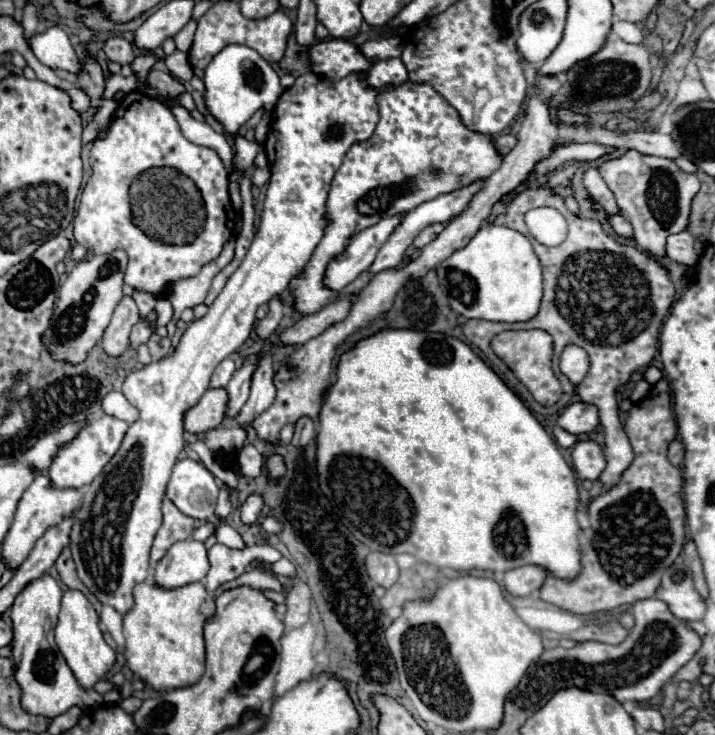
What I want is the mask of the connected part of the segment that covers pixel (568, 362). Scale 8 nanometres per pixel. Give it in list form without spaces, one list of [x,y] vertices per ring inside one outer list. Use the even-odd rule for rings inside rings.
[[[578,346],[564,348],[560,356],[560,370],[570,378],[574,386],[578,386],[584,380],[588,368],[590,368],[590,360],[584,348],[578,348]]]

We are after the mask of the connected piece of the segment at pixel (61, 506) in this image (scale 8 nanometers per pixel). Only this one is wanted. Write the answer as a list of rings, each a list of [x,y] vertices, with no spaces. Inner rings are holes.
[[[40,474],[30,488],[24,492],[24,496],[18,502],[18,510],[16,510],[16,518],[14,524],[2,544],[2,560],[6,566],[10,568],[18,568],[22,564],[22,560],[26,560],[26,556],[30,554],[30,550],[34,548],[36,540],[50,528],[56,526],[64,520],[64,516],[70,516],[78,504],[82,502],[82,492],[76,488],[54,488],[50,478]]]

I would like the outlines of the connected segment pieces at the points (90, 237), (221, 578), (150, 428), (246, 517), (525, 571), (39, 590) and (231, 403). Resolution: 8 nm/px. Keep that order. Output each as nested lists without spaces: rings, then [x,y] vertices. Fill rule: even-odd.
[[[130,92],[120,100],[120,106],[116,108],[108,132],[104,138],[96,138],[92,142],[92,150],[90,150],[90,164],[92,164],[92,176],[88,180],[88,184],[84,186],[82,198],[80,198],[80,206],[74,218],[74,238],[78,244],[86,246],[90,250],[90,256],[96,254],[104,254],[104,252],[112,252],[112,250],[126,250],[130,262],[128,262],[128,270],[126,270],[126,284],[130,284],[136,290],[144,290],[156,296],[166,296],[168,292],[168,284],[180,280],[180,278],[190,278],[196,276],[200,272],[200,268],[208,262],[212,262],[214,258],[218,258],[218,254],[222,252],[222,246],[226,244],[226,240],[232,236],[234,224],[236,224],[236,210],[230,204],[230,196],[228,196],[228,172],[220,160],[220,156],[206,146],[198,146],[188,142],[178,124],[174,124],[174,116],[170,116],[170,110],[164,102],[160,102],[158,98],[146,96],[142,92]],[[148,168],[176,168],[180,170],[184,176],[188,176],[190,180],[194,180],[194,184],[198,186],[202,200],[206,204],[206,224],[202,226],[202,232],[198,232],[198,236],[194,238],[194,242],[190,244],[166,244],[160,240],[150,238],[146,232],[142,232],[134,222],[132,222],[132,208],[130,208],[130,184]]]
[[[216,542],[208,550],[210,570],[204,578],[206,590],[214,592],[222,582],[238,578],[240,574],[244,574],[246,566],[254,558],[262,558],[266,562],[276,562],[282,558],[282,554],[270,546],[246,546],[242,550],[236,550],[236,548],[228,548],[228,546]]]
[[[388,58],[376,62],[368,70],[366,80],[360,80],[356,74],[350,74],[338,82],[330,82],[322,76],[314,76],[312,72],[308,72],[298,76],[296,82],[282,92],[272,112],[270,130],[264,144],[272,176],[264,198],[260,228],[252,240],[252,246],[248,248],[248,254],[244,256],[238,270],[228,278],[224,290],[212,302],[206,316],[190,322],[174,352],[158,362],[144,366],[138,372],[132,372],[124,380],[122,392],[128,398],[128,402],[140,410],[140,420],[136,420],[128,428],[120,450],[86,488],[84,502],[74,514],[74,524],[70,532],[70,550],[78,578],[102,604],[112,606],[116,612],[128,614],[132,610],[134,606],[132,590],[148,576],[150,546],[162,524],[162,500],[166,494],[166,484],[170,480],[178,454],[184,448],[186,410],[196,406],[200,396],[208,390],[214,368],[248,340],[252,326],[256,322],[256,308],[268,302],[272,296],[282,294],[290,278],[294,278],[302,270],[302,264],[310,260],[316,244],[322,240],[322,232],[326,226],[326,196],[330,190],[330,180],[340,168],[348,148],[354,142],[368,140],[378,124],[378,104],[376,104],[378,88],[386,84],[398,86],[406,80],[408,80],[408,72],[404,62],[400,58]]]
[[[250,494],[248,500],[244,502],[242,510],[240,510],[240,516],[242,516],[242,522],[246,524],[254,524],[258,518],[260,518],[260,512],[262,512],[262,498],[258,494]]]
[[[522,566],[522,568],[514,568],[508,570],[504,574],[504,588],[510,596],[530,596],[534,594],[540,586],[542,580],[546,578],[546,570],[538,568],[538,566]]]
[[[44,574],[42,578],[30,582],[14,600],[10,608],[12,618],[12,662],[14,662],[14,680],[20,688],[20,706],[24,712],[44,718],[56,718],[70,710],[72,706],[80,706],[82,710],[100,706],[104,700],[96,690],[82,690],[70,672],[64,656],[60,654],[54,642],[54,628],[58,622],[62,590],[58,582]]]
[[[250,354],[244,358],[240,370],[236,370],[236,374],[232,376],[232,380],[228,382],[226,390],[228,390],[228,412],[226,416],[236,416],[242,408],[242,404],[246,404],[248,394],[250,394],[250,384],[252,384],[252,374],[258,366],[262,354]]]

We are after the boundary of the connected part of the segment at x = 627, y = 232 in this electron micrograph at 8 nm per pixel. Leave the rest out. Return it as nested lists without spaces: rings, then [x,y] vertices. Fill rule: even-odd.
[[[620,212],[620,214],[610,214],[606,220],[608,220],[610,228],[612,228],[618,236],[624,236],[624,238],[628,238],[628,240],[632,240],[632,238],[634,238],[632,224],[630,224],[630,220],[628,220],[622,212]]]

